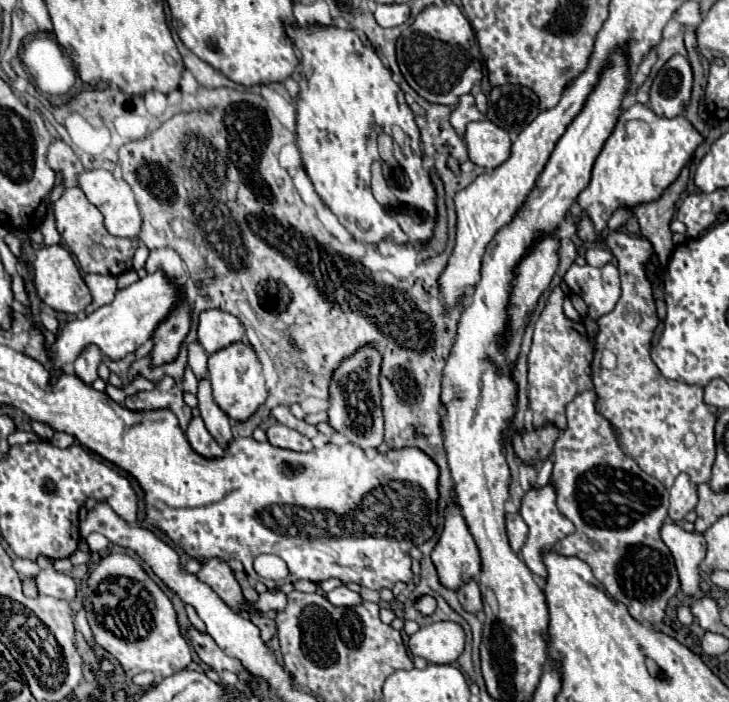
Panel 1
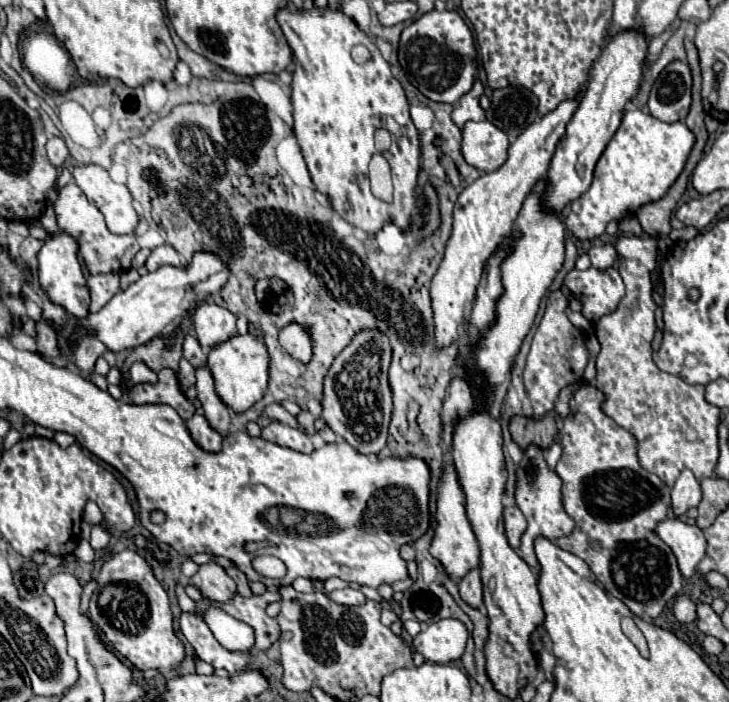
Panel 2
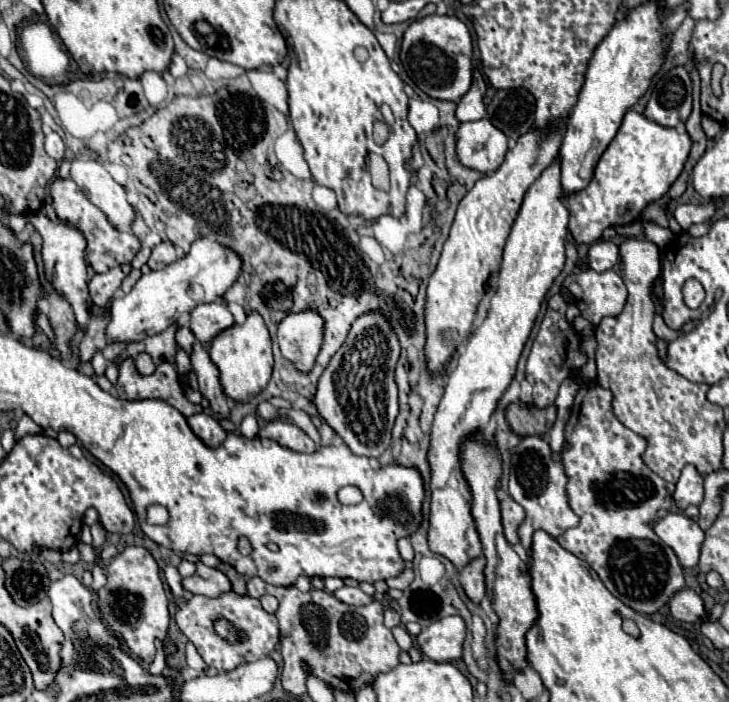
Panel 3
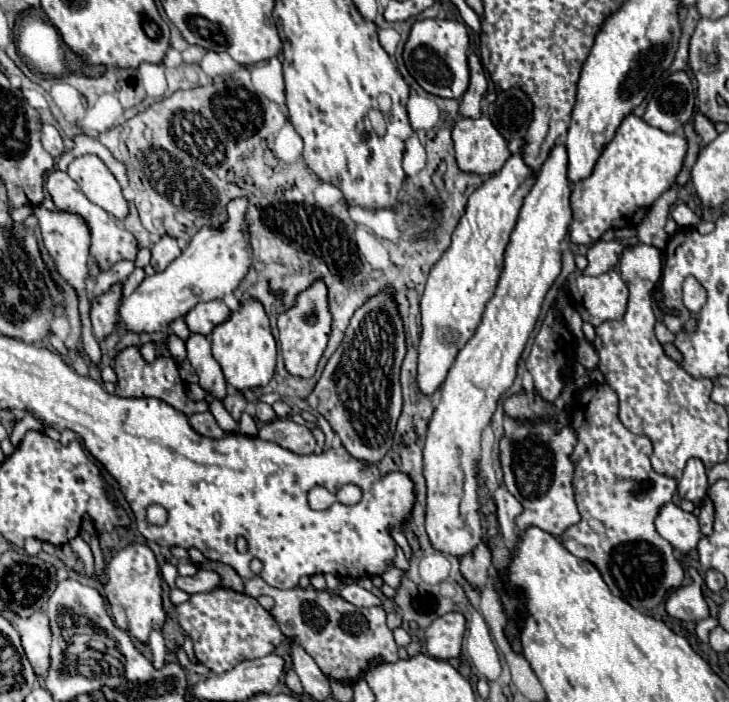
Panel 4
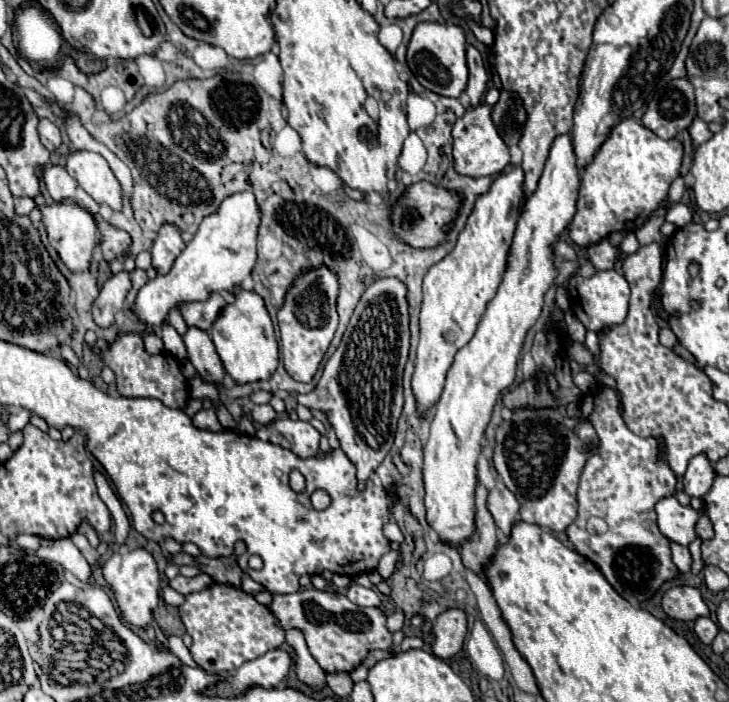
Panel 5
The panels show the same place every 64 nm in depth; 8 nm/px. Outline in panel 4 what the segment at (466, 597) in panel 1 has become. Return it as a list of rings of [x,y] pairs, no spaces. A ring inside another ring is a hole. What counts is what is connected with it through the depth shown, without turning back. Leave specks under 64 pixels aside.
[[[482,542],[472,554],[462,556],[460,560],[460,574],[470,582],[472,588],[484,590],[486,580],[488,580],[488,570],[492,564],[490,548],[486,542]]]

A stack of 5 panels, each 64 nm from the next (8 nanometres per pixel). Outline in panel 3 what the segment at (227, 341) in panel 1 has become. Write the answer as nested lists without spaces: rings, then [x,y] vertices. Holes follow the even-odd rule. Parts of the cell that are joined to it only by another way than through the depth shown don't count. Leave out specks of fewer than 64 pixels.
[[[200,304],[192,310],[192,332],[196,340],[208,346],[220,332],[234,326],[234,316],[222,304]]]

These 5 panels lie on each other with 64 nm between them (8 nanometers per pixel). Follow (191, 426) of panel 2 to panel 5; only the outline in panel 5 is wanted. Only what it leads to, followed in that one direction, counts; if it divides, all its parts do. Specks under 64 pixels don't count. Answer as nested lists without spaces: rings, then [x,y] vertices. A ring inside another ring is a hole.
[[[214,408],[196,412],[196,414],[192,416],[192,422],[194,422],[194,426],[200,428],[200,430],[210,430],[210,432],[220,432],[220,430],[222,430],[222,426],[220,426],[220,422],[218,422],[218,418],[216,418]]]

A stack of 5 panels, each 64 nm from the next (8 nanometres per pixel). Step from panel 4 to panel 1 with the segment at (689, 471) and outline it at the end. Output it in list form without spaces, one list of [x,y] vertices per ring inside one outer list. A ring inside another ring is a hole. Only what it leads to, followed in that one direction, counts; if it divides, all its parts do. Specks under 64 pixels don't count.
[[[680,474],[674,482],[674,486],[670,488],[670,508],[668,508],[668,516],[672,522],[680,522],[684,520],[684,516],[694,510],[698,502],[698,494],[696,488],[692,486],[688,474]]]

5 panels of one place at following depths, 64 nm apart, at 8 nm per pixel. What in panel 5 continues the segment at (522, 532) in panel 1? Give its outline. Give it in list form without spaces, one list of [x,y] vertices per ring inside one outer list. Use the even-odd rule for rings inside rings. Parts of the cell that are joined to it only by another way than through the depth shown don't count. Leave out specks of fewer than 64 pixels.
[[[496,480],[496,486],[488,492],[488,510],[494,516],[496,526],[504,532],[504,536],[510,536],[512,526],[518,520],[520,504],[502,480]]]

